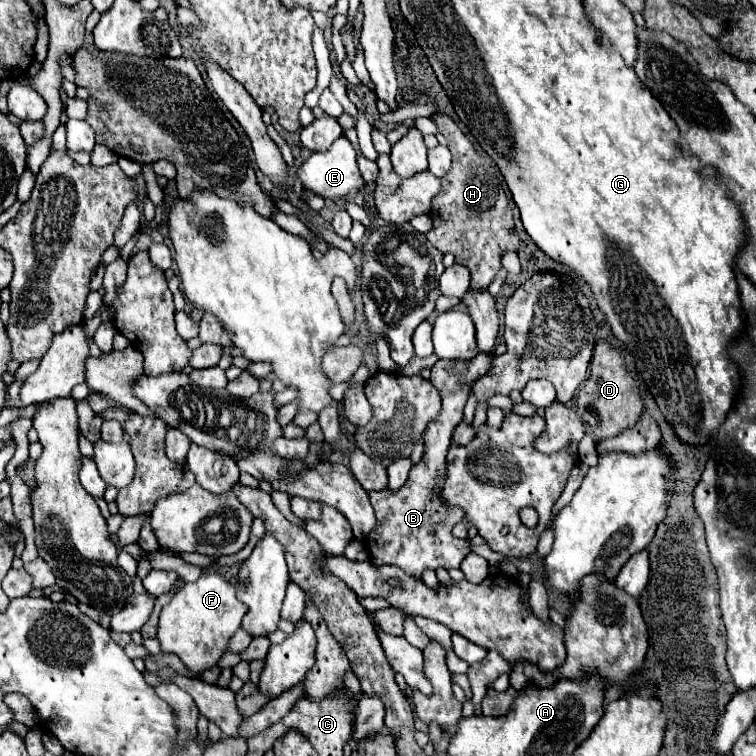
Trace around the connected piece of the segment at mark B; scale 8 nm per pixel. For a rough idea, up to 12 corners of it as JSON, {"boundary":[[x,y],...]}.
{"boundary":[[491,354],[439,360],[441,414],[399,492],[371,492],[373,565],[459,568],[463,508],[443,504],[447,452]]}

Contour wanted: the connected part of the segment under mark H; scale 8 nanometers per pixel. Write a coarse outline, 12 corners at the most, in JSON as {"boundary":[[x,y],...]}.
{"boundary":[[449,116],[425,236],[487,290],[519,248],[495,162]]}

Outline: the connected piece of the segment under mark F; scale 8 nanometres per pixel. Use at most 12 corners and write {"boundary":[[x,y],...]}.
{"boundary":[[205,570],[161,610],[157,640],[189,670],[219,662],[247,606]]}

